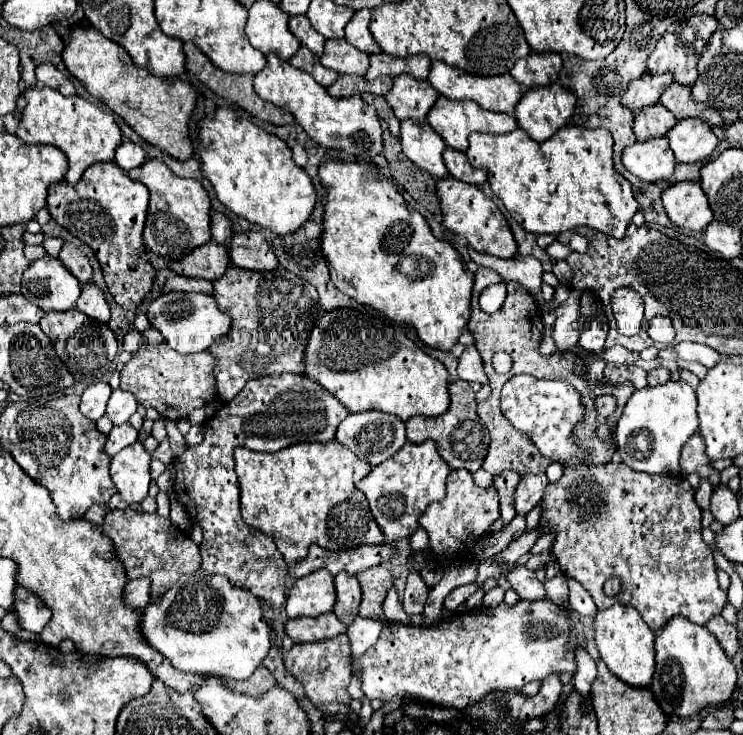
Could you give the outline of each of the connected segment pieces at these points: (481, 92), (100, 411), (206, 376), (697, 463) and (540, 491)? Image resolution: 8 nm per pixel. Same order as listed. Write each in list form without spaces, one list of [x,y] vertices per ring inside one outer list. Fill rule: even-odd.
[[[432,61],[432,69],[428,75],[428,81],[436,91],[448,99],[472,99],[486,111],[500,111],[500,113],[514,113],[516,103],[522,97],[522,85],[510,75],[498,75],[498,77],[476,77],[468,75],[466,71],[460,71],[444,61]]]
[[[94,383],[94,385],[86,387],[86,391],[82,393],[80,411],[88,419],[98,421],[106,413],[106,403],[110,399],[110,393],[112,393],[112,389],[108,383]]]
[[[144,343],[138,351],[132,353],[132,359],[122,369],[120,387],[134,393],[138,403],[144,409],[156,409],[164,419],[180,421],[190,415],[194,409],[216,399],[216,379],[214,379],[216,359],[210,351],[180,355],[168,349],[166,343],[148,345]]]
[[[692,435],[684,447],[682,447],[682,457],[680,457],[680,473],[682,475],[690,475],[690,473],[698,473],[700,479],[708,479],[712,487],[716,487],[720,483],[720,473],[716,473],[710,467],[710,459],[704,453],[704,441],[700,439],[700,435]]]
[[[546,473],[538,475],[522,475],[520,483],[514,491],[514,509],[518,515],[526,515],[530,509],[536,507],[536,503],[544,495],[544,487],[548,485]]]

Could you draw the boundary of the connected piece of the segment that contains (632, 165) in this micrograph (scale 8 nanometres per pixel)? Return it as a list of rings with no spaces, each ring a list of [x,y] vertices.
[[[666,137],[636,141],[622,151],[624,167],[644,181],[668,181],[674,173],[676,159]]]

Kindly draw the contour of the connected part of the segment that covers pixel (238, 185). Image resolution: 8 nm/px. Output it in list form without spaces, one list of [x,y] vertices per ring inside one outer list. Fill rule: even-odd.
[[[218,107],[214,119],[200,121],[200,129],[202,173],[214,185],[220,203],[276,235],[294,233],[310,219],[316,207],[316,187],[294,163],[290,147],[280,137],[266,133],[230,107]]]

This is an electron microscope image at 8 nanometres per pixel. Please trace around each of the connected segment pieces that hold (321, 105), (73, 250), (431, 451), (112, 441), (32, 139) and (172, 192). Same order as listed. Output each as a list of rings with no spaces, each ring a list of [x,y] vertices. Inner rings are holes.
[[[266,55],[266,67],[254,77],[254,91],[264,99],[274,103],[276,107],[292,113],[310,139],[320,143],[322,147],[344,149],[346,153],[356,155],[358,159],[370,159],[382,153],[382,127],[376,115],[376,109],[360,95],[334,99],[328,91],[318,85],[312,75],[292,67],[288,61],[282,61],[276,55]]]
[[[64,243],[62,251],[58,253],[58,259],[62,259],[62,265],[74,275],[78,277],[80,283],[88,283],[92,277],[92,267],[86,259],[86,255],[74,245],[74,243]]]
[[[424,441],[420,445],[406,443],[398,453],[394,453],[384,463],[376,465],[370,475],[366,475],[358,489],[366,495],[370,511],[378,523],[378,527],[384,533],[384,541],[392,543],[402,537],[410,537],[418,527],[418,519],[422,511],[434,501],[442,501],[446,495],[446,477],[450,473],[448,463],[440,459],[436,451],[436,443]]]
[[[130,423],[118,425],[110,431],[110,435],[106,439],[106,445],[104,445],[104,453],[114,457],[118,451],[122,451],[126,445],[130,445],[134,441],[138,441],[138,431]]]
[[[26,87],[22,95],[26,99],[26,107],[16,135],[28,145],[46,143],[58,147],[70,165],[66,175],[68,183],[76,185],[82,173],[98,161],[114,161],[114,151],[120,145],[122,135],[110,113],[104,113],[98,105],[78,95],[64,97],[58,91],[52,91],[52,87]]]
[[[148,159],[128,175],[150,191],[148,217],[144,227],[144,243],[164,259],[178,259],[196,245],[210,241],[210,197],[198,179],[184,179],[170,171],[160,159]]]

